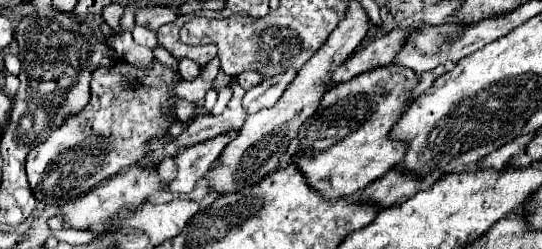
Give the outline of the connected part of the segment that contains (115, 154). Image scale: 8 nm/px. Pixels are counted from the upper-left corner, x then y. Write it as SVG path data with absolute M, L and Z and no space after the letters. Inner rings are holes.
M116 59L110 67L94 69L88 105L80 113L66 117L66 121L26 157L26 175L34 197L44 205L62 205L90 191L102 179L120 173L124 167L140 163L148 153L150 139L166 137L170 125L176 121L174 107L180 97L174 95L170 87L182 81L178 71L160 61L152 61L146 69ZM164 103L170 103L168 113L162 113L160 105Z

